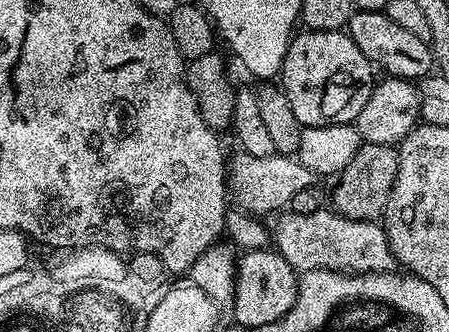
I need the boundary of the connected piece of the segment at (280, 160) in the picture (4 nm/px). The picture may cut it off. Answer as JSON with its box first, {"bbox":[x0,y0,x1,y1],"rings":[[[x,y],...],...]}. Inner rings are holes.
{"bbox":[226,152,318,215],"rings":[[[237,152],[237,157],[231,158],[230,164],[226,169],[226,180],[228,191],[233,202],[241,205],[243,212],[248,215],[262,215],[260,213],[276,213],[287,210],[292,204],[294,195],[298,191],[304,191],[306,187],[316,185],[318,181],[317,174],[310,171],[310,167],[302,167],[299,160],[292,155],[273,155],[271,157],[255,157],[249,153]]]}

